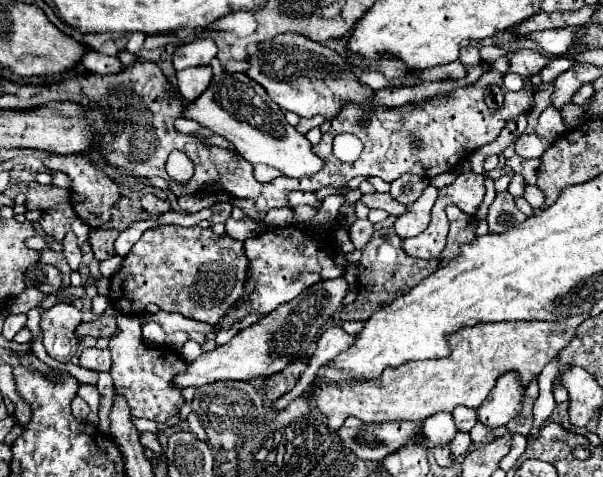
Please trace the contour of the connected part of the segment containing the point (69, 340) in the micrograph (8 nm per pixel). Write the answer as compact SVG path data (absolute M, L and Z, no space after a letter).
M57 303L47 309L41 317L41 331L43 331L43 345L47 353L61 361L69 363L73 353L79 349L79 339L75 329L83 321L81 311L69 303Z

